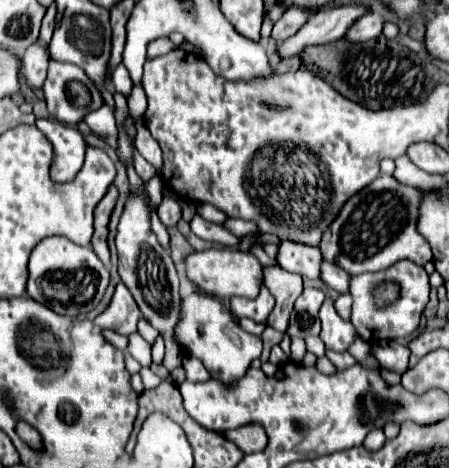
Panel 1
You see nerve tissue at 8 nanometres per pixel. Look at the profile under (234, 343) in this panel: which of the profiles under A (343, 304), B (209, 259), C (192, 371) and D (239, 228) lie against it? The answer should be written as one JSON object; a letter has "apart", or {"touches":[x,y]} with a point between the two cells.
{"A":"apart","B":{"touches":[210,294]},"C":{"touches":[200,363]},"D":"apart"}

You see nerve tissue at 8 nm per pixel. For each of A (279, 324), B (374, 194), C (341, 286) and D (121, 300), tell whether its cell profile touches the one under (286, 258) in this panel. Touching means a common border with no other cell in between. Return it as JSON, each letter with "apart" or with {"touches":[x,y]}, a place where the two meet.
{"A":{"touches":[292,272]},"B":{"touches":[321,253]},"C":{"touches":[320,270]},"D":"apart"}

